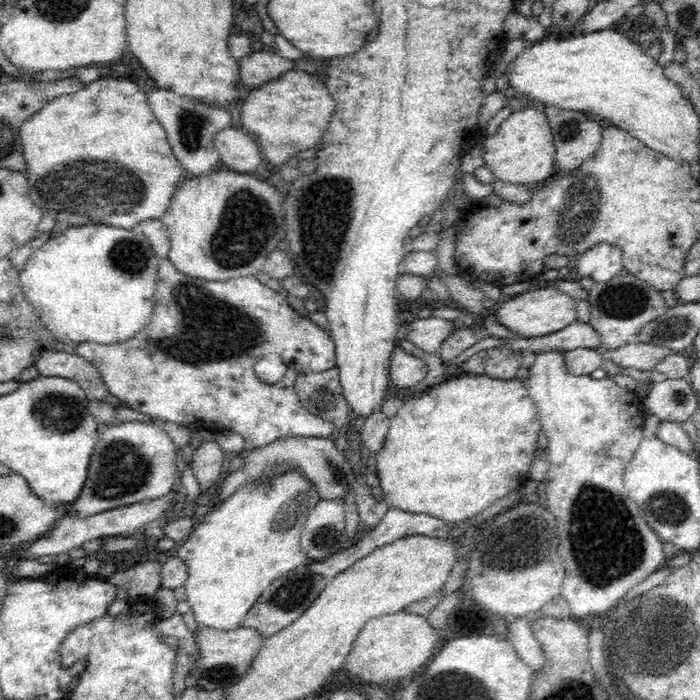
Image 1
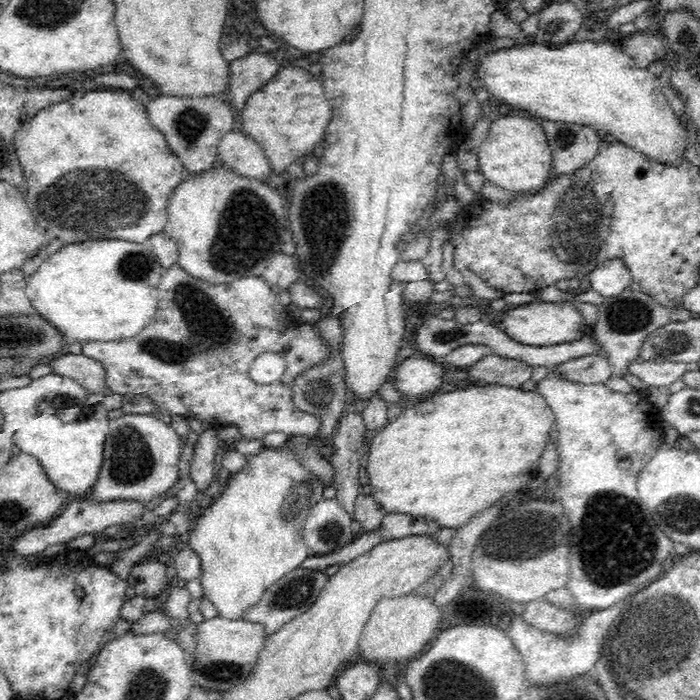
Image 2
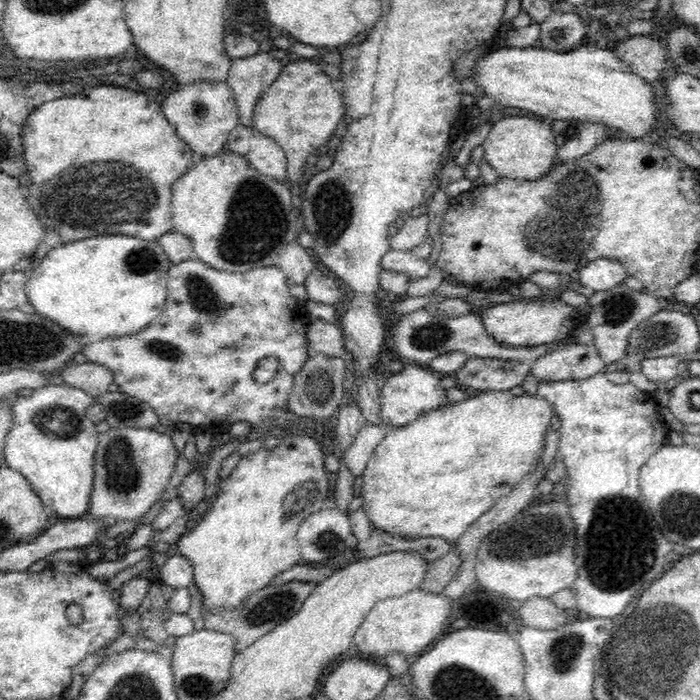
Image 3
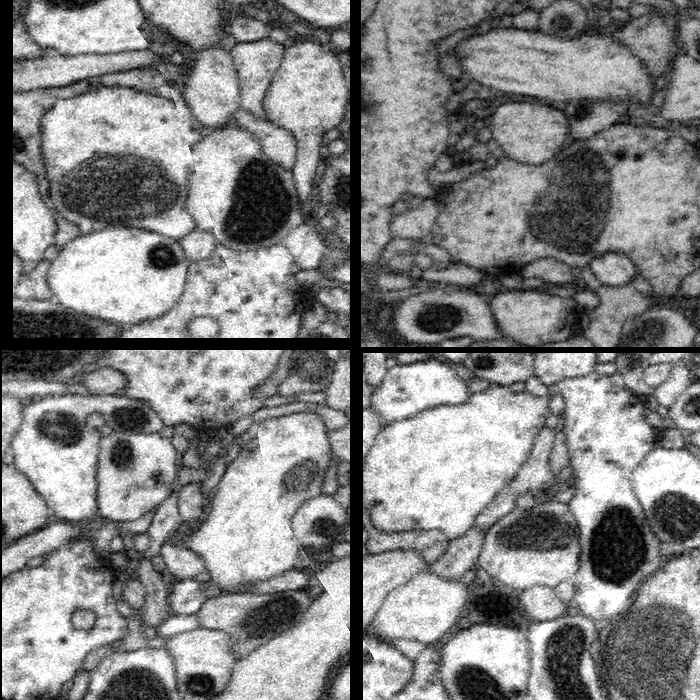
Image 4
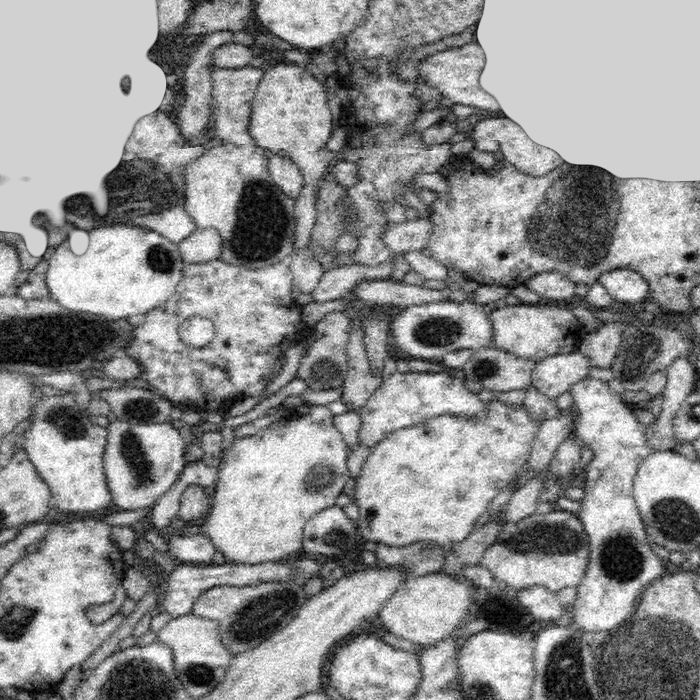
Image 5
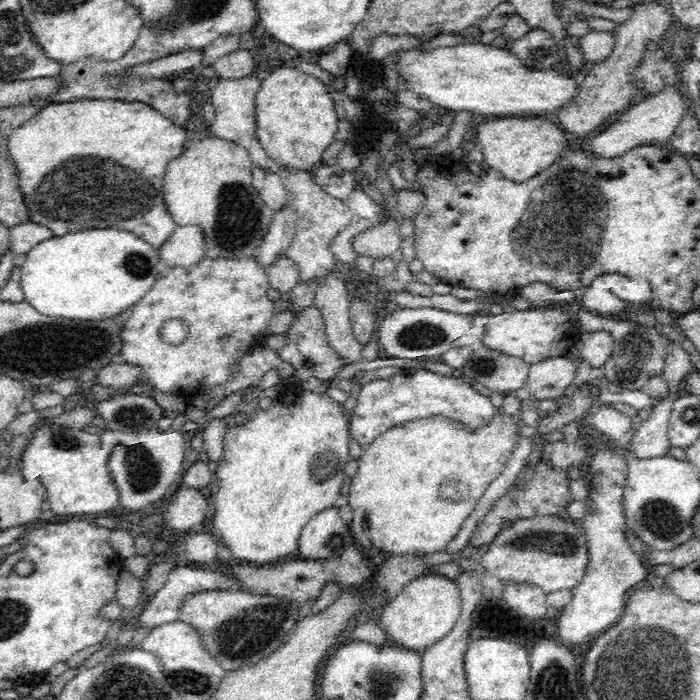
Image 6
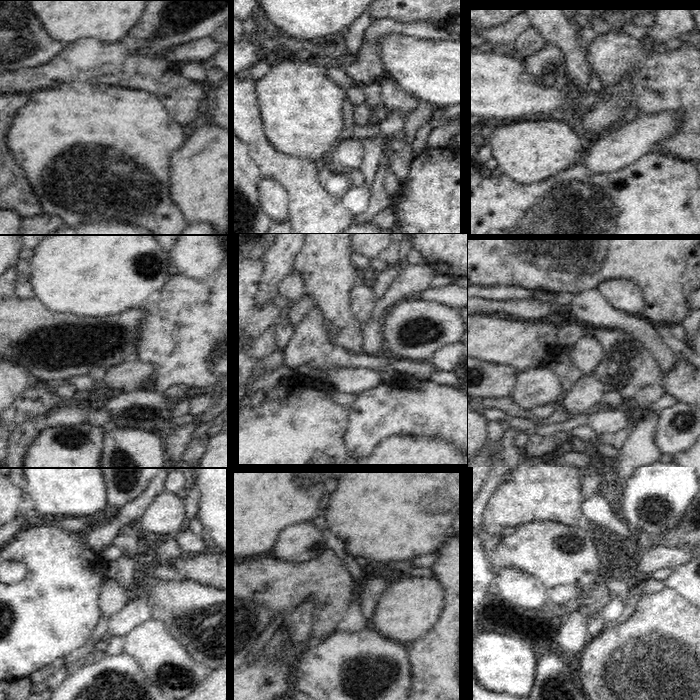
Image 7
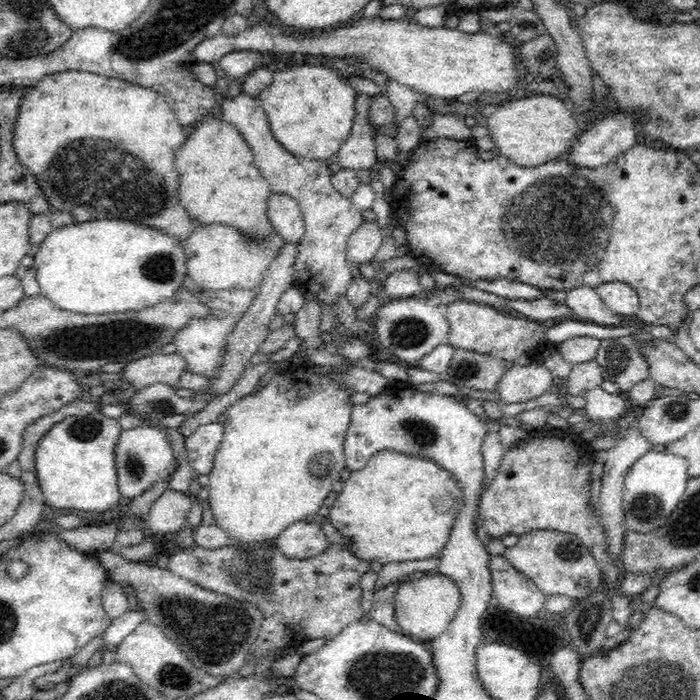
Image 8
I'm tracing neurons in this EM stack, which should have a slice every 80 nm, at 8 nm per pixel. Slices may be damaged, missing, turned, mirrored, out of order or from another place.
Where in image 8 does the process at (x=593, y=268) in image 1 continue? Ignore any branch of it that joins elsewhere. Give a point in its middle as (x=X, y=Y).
(x=622, y=299)

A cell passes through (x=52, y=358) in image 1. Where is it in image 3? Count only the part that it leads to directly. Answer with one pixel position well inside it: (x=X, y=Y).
(x=93, y=379)

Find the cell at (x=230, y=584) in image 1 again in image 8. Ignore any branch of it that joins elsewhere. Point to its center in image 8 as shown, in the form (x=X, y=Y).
(x=283, y=448)

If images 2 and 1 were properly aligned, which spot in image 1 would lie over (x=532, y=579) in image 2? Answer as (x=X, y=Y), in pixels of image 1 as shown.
(x=529, y=587)

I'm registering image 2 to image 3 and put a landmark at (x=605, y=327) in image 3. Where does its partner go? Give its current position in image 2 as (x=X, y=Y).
(x=611, y=336)

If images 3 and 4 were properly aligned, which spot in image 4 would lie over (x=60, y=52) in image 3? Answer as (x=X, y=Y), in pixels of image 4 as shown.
(x=77, y=51)

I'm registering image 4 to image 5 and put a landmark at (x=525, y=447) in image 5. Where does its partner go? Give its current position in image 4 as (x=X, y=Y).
(x=522, y=440)

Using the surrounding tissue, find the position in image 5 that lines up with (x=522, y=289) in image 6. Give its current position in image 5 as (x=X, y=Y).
(x=531, y=282)

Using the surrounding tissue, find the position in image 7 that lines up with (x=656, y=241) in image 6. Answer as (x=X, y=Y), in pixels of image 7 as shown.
(x=661, y=246)

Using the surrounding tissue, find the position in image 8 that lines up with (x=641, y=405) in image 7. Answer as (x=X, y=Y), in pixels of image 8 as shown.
(x=638, y=395)

